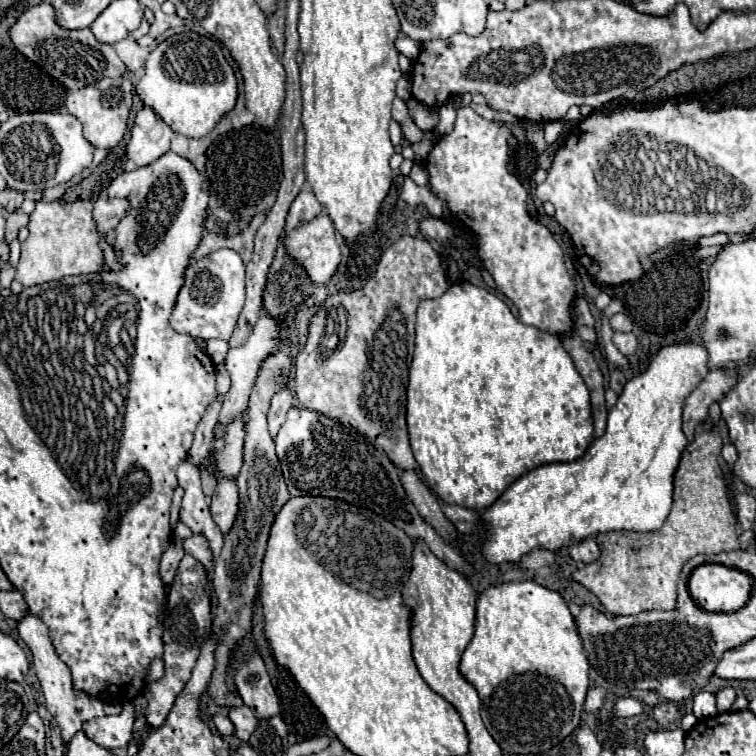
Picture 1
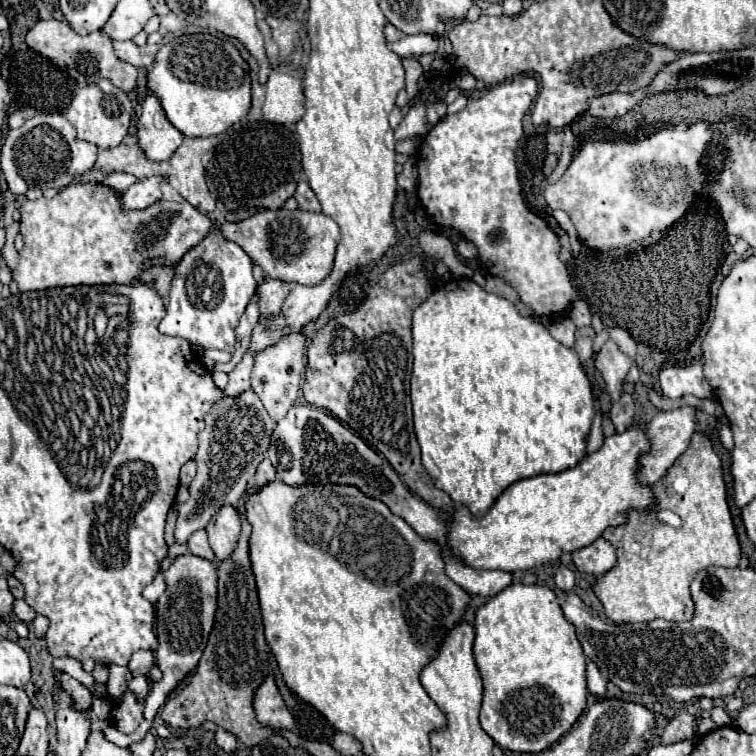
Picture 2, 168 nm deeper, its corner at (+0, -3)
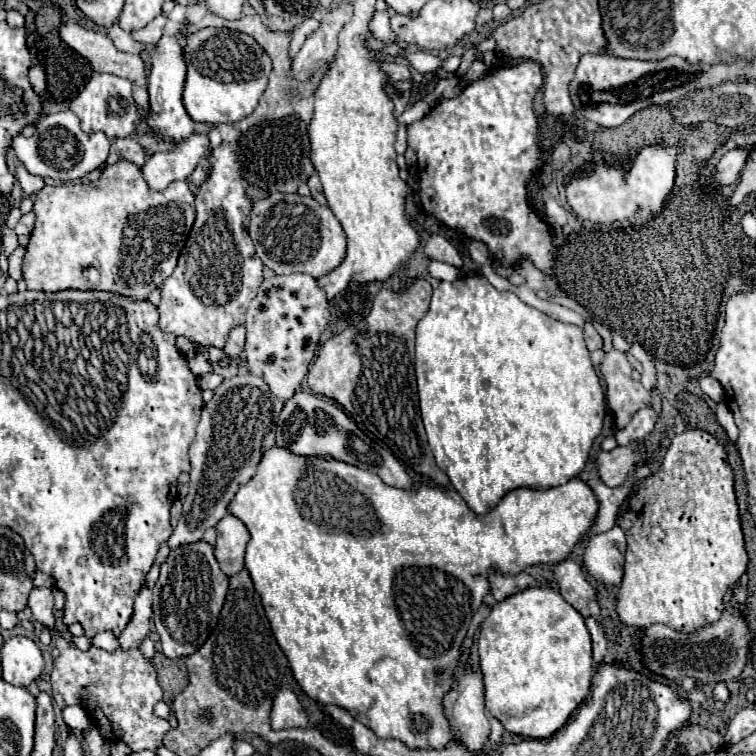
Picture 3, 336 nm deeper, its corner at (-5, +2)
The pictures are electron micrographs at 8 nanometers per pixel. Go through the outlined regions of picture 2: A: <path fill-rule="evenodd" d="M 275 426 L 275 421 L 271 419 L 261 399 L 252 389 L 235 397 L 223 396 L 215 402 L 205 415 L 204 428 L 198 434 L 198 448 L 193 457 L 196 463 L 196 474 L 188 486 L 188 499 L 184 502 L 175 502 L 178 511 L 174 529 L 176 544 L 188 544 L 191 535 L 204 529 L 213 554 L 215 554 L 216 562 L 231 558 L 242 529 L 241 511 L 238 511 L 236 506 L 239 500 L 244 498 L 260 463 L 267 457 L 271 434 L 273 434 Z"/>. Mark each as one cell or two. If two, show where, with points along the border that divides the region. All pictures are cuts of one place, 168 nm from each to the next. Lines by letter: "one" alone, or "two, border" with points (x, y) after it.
A: two, border (235, 507), (230, 504), (223, 505), (210, 519), (206, 529)

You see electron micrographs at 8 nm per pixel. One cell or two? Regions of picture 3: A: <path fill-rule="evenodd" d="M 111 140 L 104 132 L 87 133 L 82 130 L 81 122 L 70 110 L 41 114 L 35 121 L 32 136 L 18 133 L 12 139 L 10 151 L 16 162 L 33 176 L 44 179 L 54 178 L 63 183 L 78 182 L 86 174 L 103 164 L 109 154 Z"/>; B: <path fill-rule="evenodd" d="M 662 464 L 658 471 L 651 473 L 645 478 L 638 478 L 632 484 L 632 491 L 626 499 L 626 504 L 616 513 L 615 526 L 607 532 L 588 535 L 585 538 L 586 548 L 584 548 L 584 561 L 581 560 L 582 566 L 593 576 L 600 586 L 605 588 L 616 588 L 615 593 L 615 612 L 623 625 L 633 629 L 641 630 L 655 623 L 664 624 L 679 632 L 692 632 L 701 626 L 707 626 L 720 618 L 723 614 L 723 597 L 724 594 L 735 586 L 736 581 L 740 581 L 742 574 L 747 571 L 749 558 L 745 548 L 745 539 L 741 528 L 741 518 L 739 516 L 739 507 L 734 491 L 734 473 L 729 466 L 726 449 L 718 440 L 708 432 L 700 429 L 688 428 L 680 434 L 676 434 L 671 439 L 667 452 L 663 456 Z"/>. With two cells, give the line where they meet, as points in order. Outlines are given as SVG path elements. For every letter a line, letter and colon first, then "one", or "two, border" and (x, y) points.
A: one
B: two, border (615, 524), (621, 529), (626, 540), (622, 577), (616, 587)

